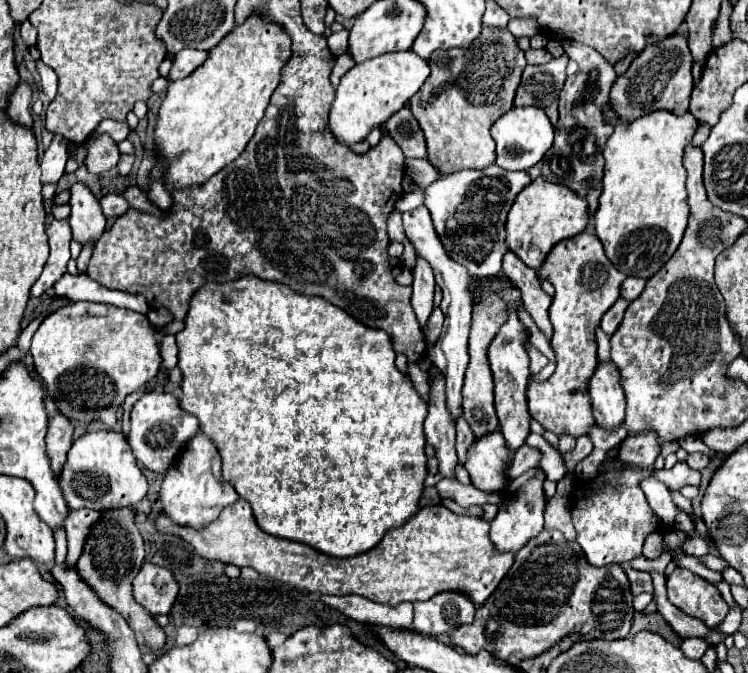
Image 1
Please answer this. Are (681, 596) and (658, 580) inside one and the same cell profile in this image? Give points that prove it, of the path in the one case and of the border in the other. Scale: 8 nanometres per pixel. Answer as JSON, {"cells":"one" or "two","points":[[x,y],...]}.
{"cells":"two","points":[[666,576],[669,601],[679,607],[679,609],[682,609],[687,615],[700,619],[709,629],[713,630]]}

